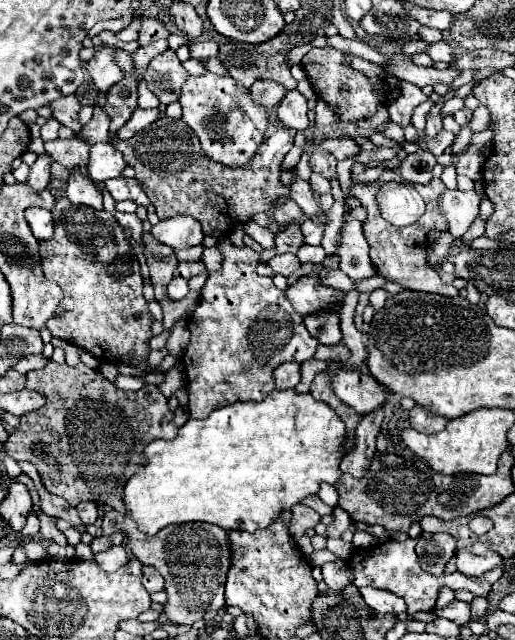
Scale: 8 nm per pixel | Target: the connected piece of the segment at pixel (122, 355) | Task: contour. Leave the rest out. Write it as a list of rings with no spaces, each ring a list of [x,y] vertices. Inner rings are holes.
[[[65,197],[55,199],[51,215],[55,217],[55,233],[49,241],[39,243],[39,253],[45,277],[63,289],[65,315],[51,317],[47,329],[53,337],[83,347],[103,363],[125,363],[159,373],[161,367],[147,363],[153,317],[141,291],[139,261],[123,235],[123,227],[109,211],[71,205]]]

